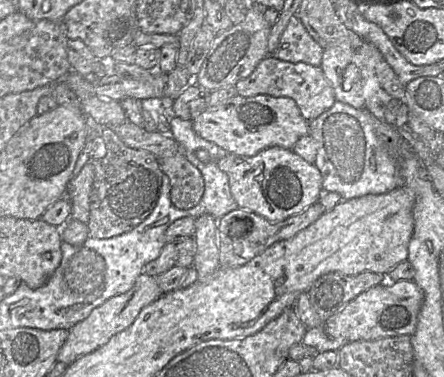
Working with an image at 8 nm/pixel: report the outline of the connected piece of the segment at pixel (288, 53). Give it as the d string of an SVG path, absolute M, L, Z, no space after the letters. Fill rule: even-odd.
M292 16L282 32L273 56L291 63L320 66L324 49L308 33L301 20Z

